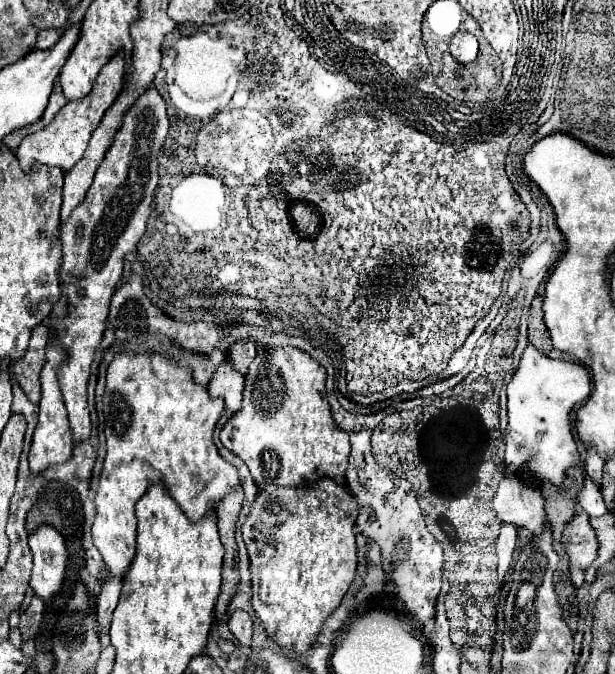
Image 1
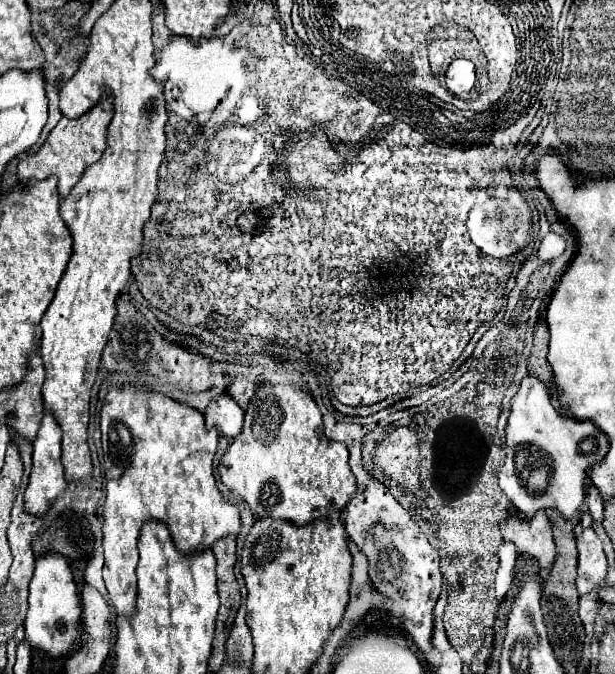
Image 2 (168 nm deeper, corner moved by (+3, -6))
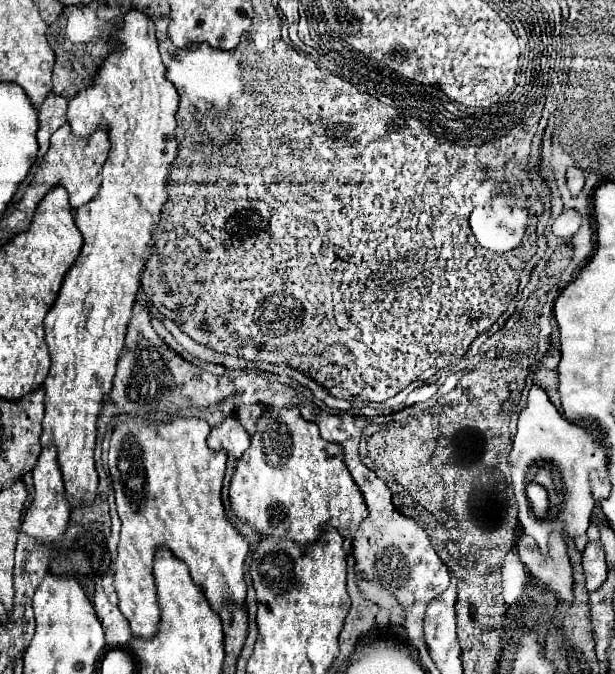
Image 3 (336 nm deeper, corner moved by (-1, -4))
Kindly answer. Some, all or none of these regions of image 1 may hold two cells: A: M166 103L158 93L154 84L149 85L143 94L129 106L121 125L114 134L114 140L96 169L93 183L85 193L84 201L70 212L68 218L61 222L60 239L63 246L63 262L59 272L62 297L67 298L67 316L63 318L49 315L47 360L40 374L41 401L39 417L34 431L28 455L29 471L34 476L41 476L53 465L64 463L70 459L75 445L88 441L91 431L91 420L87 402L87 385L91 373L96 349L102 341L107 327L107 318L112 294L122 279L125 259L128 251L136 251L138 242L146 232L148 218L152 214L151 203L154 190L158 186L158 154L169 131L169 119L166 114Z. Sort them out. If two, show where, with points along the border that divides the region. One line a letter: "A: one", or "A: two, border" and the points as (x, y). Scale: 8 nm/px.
A: two, border (50, 343), (55, 342), (65, 353), (56, 369), (56, 376), (75, 444)

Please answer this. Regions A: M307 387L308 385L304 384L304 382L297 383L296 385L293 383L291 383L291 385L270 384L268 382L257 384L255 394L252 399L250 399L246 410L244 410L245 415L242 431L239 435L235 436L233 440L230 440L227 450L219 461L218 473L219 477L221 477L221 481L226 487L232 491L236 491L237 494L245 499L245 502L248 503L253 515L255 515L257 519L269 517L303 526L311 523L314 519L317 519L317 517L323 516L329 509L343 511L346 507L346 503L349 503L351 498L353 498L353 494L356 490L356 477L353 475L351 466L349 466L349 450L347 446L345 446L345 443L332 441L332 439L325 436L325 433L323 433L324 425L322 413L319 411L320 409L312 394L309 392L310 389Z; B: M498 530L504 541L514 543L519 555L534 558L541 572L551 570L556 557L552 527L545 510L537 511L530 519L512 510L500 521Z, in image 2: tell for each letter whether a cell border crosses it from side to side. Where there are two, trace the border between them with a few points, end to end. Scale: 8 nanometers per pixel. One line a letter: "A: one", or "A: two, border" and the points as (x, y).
A: one
B: one

